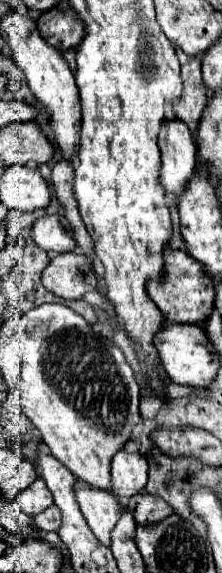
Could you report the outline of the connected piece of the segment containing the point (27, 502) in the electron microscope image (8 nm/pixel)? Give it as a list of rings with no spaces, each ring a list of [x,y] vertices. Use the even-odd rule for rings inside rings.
[[[37,478],[29,488],[25,488],[17,496],[17,502],[23,508],[23,512],[27,512],[29,516],[37,516],[39,512],[43,512],[45,508],[49,508],[53,504],[53,496],[51,496],[47,484],[41,478]]]

